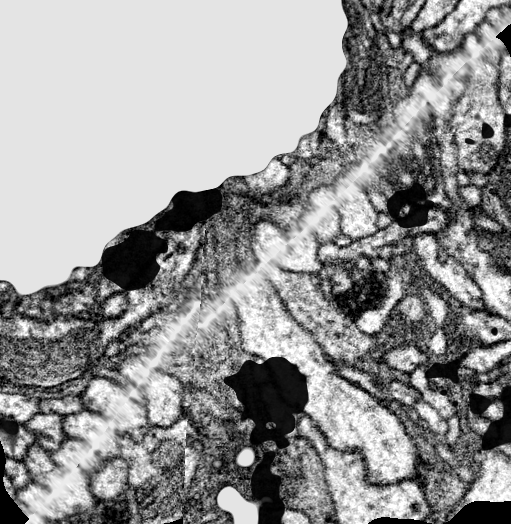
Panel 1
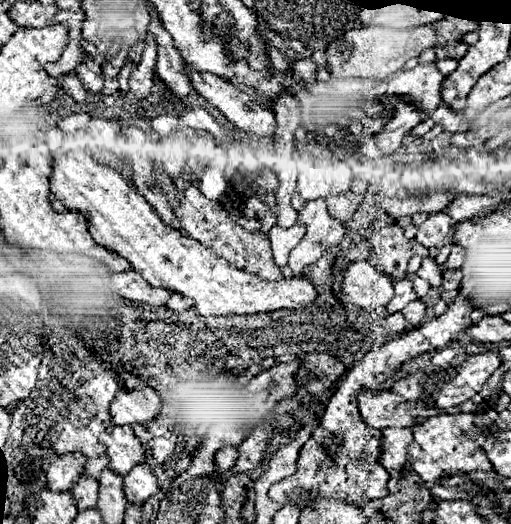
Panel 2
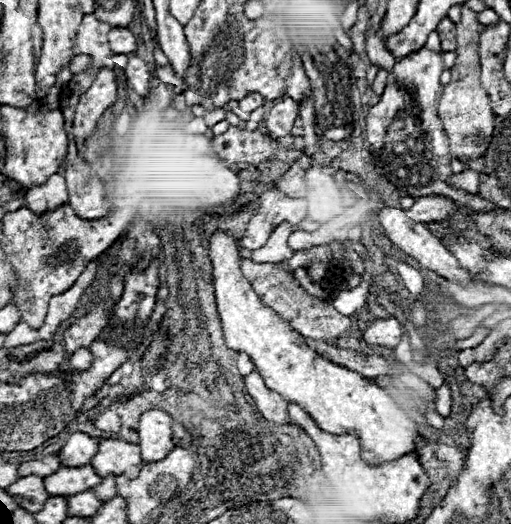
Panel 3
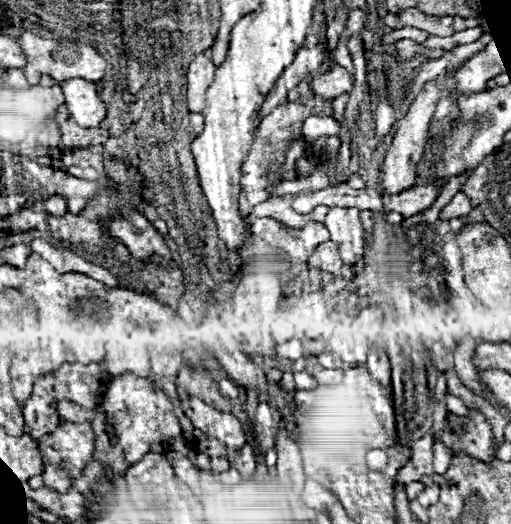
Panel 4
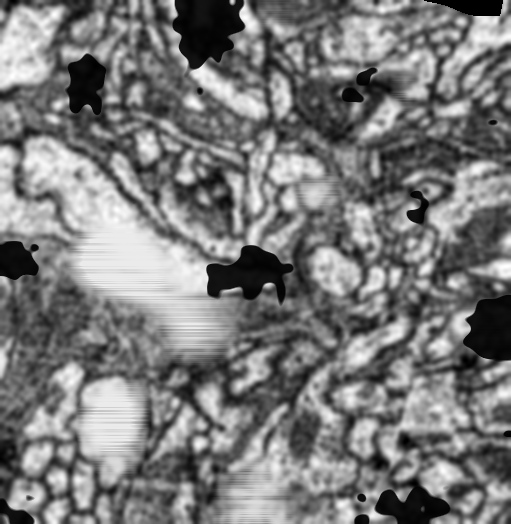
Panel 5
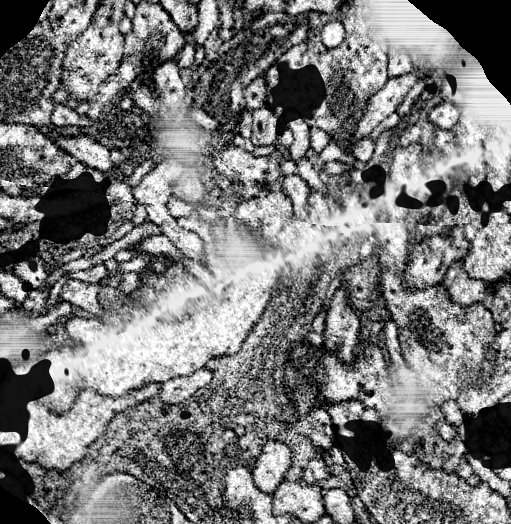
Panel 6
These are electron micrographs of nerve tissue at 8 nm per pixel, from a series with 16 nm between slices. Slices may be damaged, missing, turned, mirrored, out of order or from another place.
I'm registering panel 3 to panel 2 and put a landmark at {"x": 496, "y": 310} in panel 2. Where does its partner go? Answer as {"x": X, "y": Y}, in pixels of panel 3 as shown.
{"x": 189, "y": 78}

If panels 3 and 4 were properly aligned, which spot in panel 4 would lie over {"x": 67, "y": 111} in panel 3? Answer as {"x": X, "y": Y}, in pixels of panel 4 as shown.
{"x": 186, "y": 426}

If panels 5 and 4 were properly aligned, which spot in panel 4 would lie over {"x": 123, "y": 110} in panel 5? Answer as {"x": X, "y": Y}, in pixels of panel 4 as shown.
{"x": 360, "y": 52}

